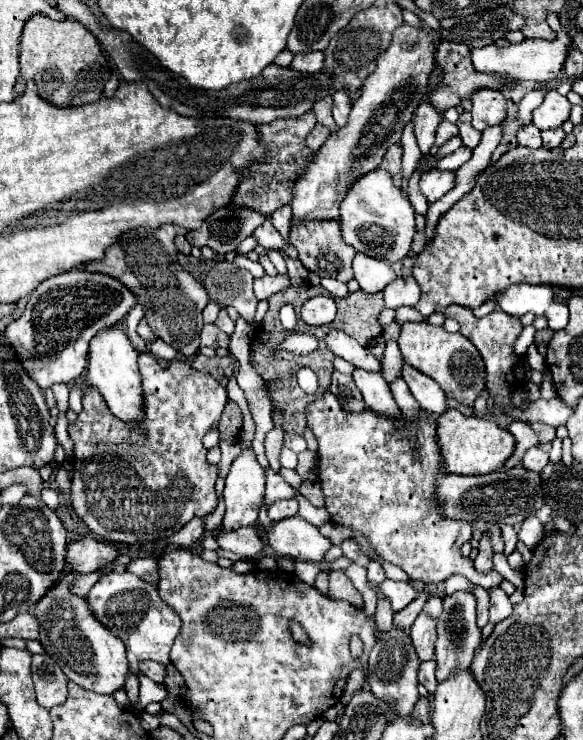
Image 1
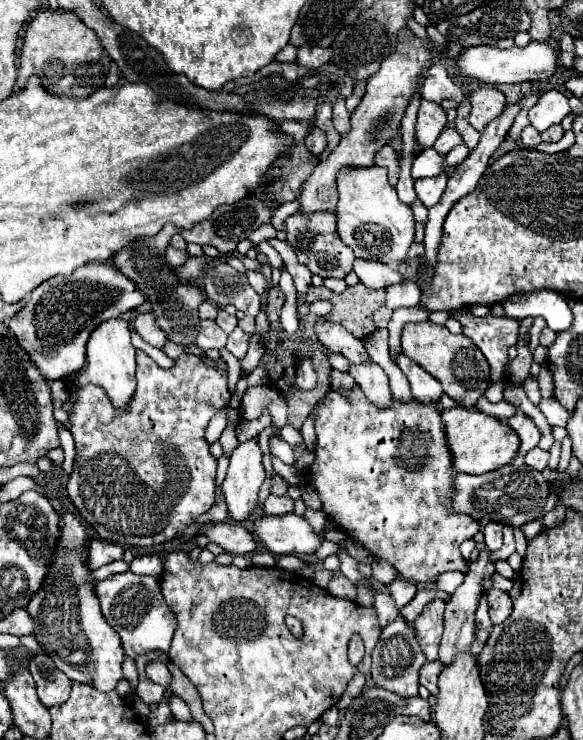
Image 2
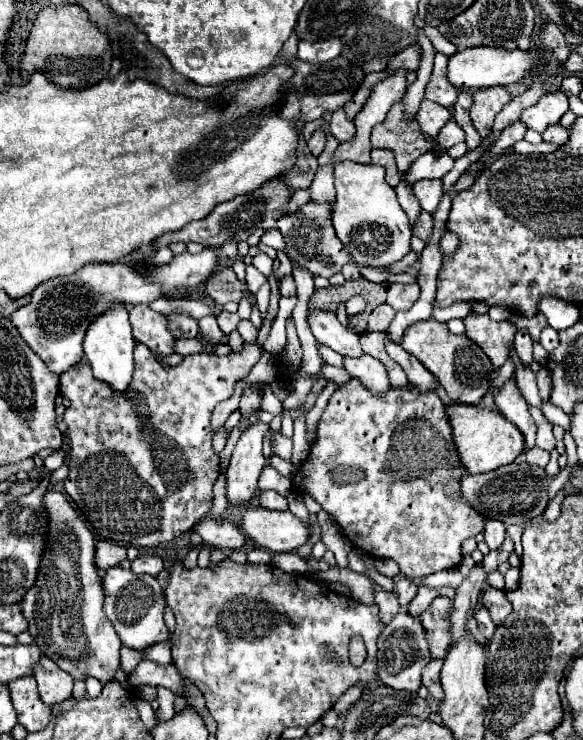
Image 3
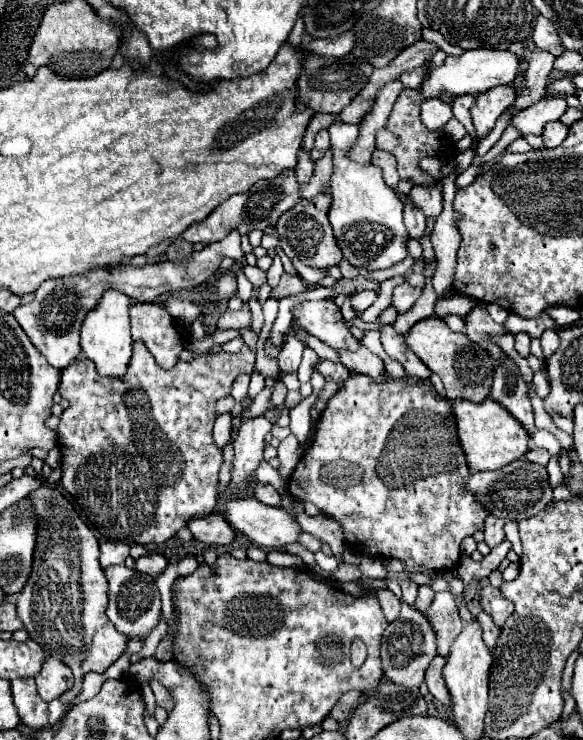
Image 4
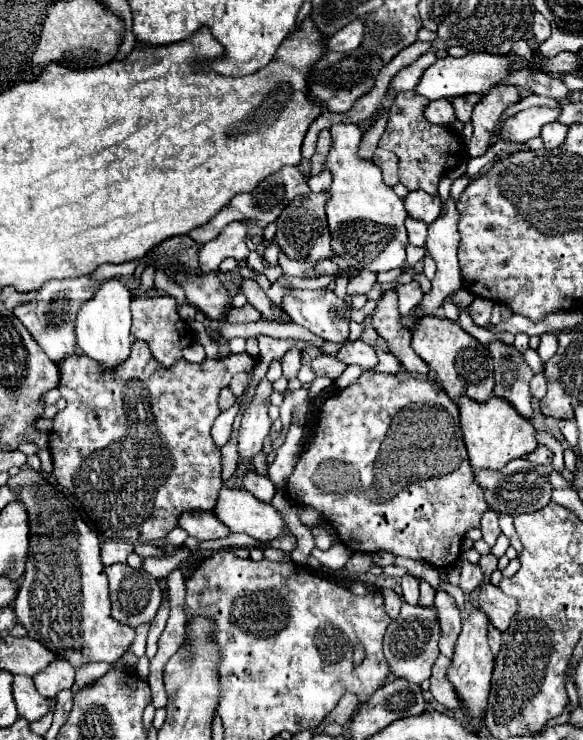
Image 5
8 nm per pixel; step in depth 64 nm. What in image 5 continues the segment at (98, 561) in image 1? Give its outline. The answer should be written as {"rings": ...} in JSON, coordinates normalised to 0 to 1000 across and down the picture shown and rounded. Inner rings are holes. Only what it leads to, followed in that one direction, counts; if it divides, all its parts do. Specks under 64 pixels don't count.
{"rings":[[[185,730],[175,735],[175,762],[189,765],[199,759],[216,759],[216,754],[230,746],[230,738],[213,730]]]}

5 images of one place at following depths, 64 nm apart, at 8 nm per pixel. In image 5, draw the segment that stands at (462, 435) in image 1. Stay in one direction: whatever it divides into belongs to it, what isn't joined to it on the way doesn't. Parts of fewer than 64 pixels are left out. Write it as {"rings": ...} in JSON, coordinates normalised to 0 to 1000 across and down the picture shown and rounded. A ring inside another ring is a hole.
{"rings":[[[803,535],[786,541],[789,551],[789,573],[796,584],[796,600],[803,608],[803,619],[813,635],[823,632],[840,632],[840,635],[858,635],[864,632],[875,622],[895,619],[899,614],[909,614],[919,603],[919,578],[913,568],[899,568],[878,546],[864,546],[854,535],[844,535],[837,543],[810,543]]]}

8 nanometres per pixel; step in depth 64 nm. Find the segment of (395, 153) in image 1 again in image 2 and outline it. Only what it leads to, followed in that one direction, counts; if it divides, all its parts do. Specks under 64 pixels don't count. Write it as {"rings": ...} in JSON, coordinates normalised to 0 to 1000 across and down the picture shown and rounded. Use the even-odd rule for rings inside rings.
{"rings":[[[659,197],[652,205],[645,205],[642,222],[666,227],[666,243],[669,243],[672,251],[679,251],[683,235],[686,235],[686,224],[683,224],[683,216],[679,216],[679,205],[669,197]]]}

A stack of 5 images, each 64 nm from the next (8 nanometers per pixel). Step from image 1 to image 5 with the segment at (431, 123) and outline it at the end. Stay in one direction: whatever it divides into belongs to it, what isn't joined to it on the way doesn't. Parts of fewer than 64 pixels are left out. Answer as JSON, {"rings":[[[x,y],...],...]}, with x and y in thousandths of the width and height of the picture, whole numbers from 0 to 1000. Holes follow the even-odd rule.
{"rings":[[[755,132],[744,135],[731,143],[731,157],[741,168],[755,168],[755,170],[772,170],[782,165],[782,151],[775,146],[775,138],[768,132]]]}

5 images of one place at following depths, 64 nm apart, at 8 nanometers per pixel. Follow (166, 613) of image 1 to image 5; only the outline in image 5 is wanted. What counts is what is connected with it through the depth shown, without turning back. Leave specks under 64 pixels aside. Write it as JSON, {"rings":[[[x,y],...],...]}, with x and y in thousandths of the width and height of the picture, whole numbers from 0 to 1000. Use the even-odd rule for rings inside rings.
{"rings":[[[220,762],[182,765],[189,786],[192,832],[213,843],[240,846],[261,841],[278,811],[278,800],[264,778],[244,768],[223,768]]]}

